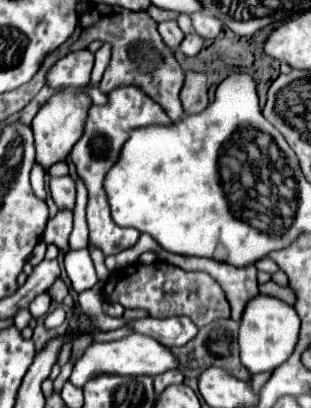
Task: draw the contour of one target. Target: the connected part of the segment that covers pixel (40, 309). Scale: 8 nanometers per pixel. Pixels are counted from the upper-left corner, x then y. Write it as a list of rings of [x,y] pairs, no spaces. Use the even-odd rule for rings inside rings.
[[[41,293],[39,297],[35,297],[35,303],[31,303],[29,311],[31,311],[31,315],[33,315],[35,319],[39,319],[39,317],[47,315],[49,305],[51,305],[51,297],[49,297],[49,293]]]

